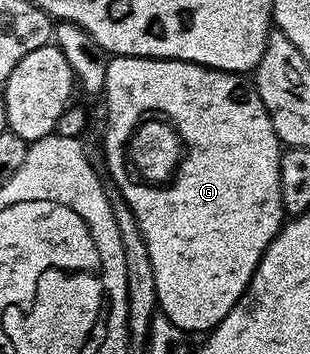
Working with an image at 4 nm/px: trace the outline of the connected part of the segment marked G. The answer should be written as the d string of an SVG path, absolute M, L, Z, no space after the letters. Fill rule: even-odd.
M110 56L109 66L107 67L107 79L105 80L105 92L103 94L105 100L105 109L109 112L109 122L105 125L105 161L109 164L109 173L112 184L119 187L119 191L123 195L123 199L127 199L127 203L131 207L131 211L135 211L135 219L139 223L139 231L143 231L143 239L147 243L147 255L151 255L151 267L155 267L155 291L157 292L157 303L160 312L164 317L169 319L171 323L188 335L201 333L208 334L217 328L217 324L234 309L237 302L241 300L245 290L249 287L249 280L255 275L257 265L261 261L262 255L267 251L267 247L277 238L277 233L281 230L283 224L283 210L280 197L280 159L283 152L281 140L275 135L275 127L271 127L271 119L267 115L267 107L263 107L263 99L259 99L256 88L252 80L246 79L239 73L225 73L221 69L209 69L206 65L196 65L190 61L166 61L155 57L119 57Z

